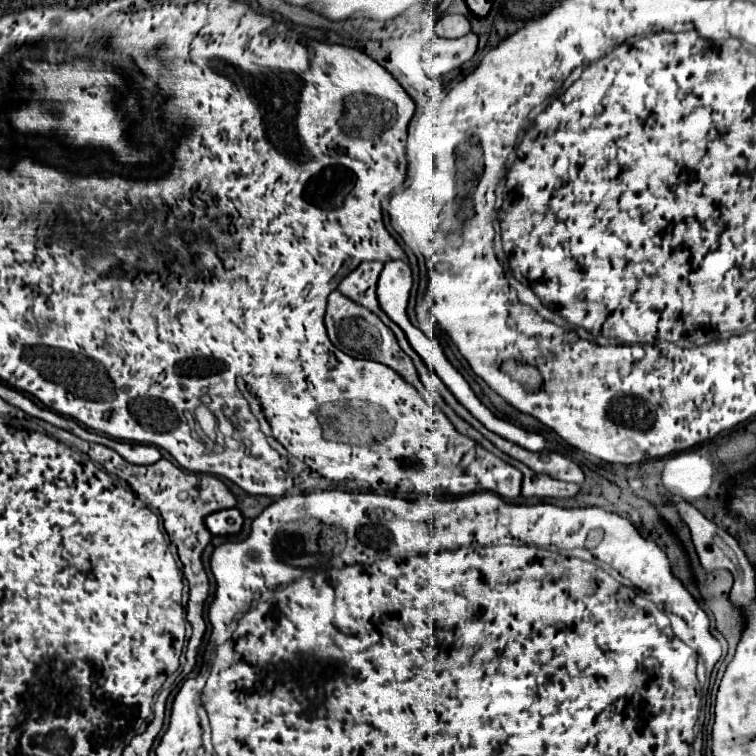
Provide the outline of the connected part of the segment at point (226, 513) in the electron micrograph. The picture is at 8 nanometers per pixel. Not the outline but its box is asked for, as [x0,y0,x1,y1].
[206,508,244,534]

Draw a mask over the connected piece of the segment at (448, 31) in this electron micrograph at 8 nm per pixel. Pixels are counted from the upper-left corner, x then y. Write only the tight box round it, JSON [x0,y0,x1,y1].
[436,14,470,38]

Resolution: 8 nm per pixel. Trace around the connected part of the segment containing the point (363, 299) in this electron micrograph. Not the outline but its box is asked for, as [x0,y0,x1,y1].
[338,262,392,324]

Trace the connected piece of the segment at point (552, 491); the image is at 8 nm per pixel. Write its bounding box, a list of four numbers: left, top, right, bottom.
[522,468,578,498]

